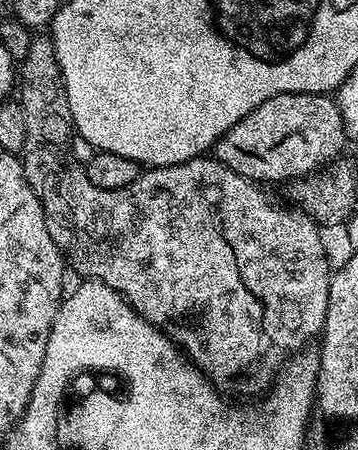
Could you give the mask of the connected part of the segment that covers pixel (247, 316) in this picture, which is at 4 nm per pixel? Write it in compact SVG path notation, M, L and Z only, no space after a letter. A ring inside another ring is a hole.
M42 34L32 38L26 57L18 67L18 102L26 117L22 162L26 181L30 181L30 189L34 189L44 210L46 229L50 237L54 237L54 245L58 245L65 264L71 270L73 267L81 280L105 283L118 292L143 319L163 331L192 363L208 367L216 379L224 379L224 387L232 387L232 375L244 379L248 371L256 371L260 359L280 359L280 355L284 355L288 347L296 347L304 335L323 332L332 275L330 267L328 271L328 251L320 236L321 224L305 211L288 205L279 207L261 184L234 173L234 169L222 165L215 157L144 169L129 187L98 189L94 181L90 181L85 164L72 155L74 128L64 78L52 40ZM232 231L256 231L256 263L260 263L260 267L264 267L264 255L268 255L268 299L276 295L276 315L272 315L272 319L284 319L284 327L272 323L272 331L276 331L276 343L272 343L272 347L268 347L268 339L264 339L264 331L260 331L260 307L256 307L256 299L252 299L252 295L240 287L240 279L236 279L236 255L232 255L232 247L228 247L228 243L236 239Z

